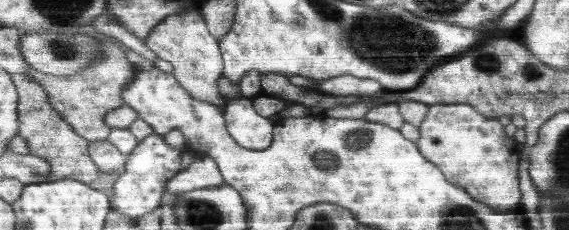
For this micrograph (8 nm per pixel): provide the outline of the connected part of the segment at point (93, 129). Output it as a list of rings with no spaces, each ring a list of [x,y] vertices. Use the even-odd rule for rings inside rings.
[[[103,40],[103,49],[105,54],[101,56],[101,60],[95,60],[95,64],[87,66],[87,70],[81,70],[73,76],[56,76],[33,66],[29,66],[26,73],[27,77],[45,87],[51,105],[75,127],[79,135],[90,142],[110,139],[114,127],[109,125],[108,115],[126,105],[124,91],[142,72],[137,65],[129,61],[129,53],[121,45]]]

